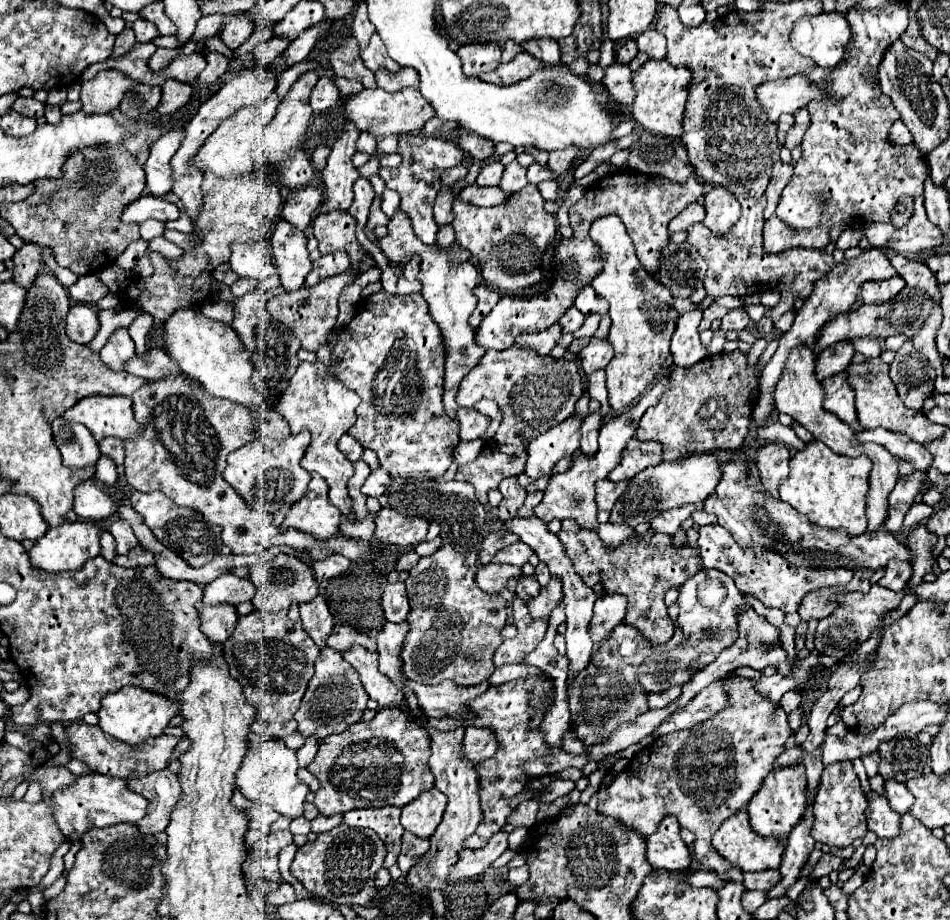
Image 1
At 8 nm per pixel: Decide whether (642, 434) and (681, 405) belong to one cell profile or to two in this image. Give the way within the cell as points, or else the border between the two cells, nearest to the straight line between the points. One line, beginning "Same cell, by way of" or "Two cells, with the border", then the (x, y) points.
Same cell, by way of (649, 432)

